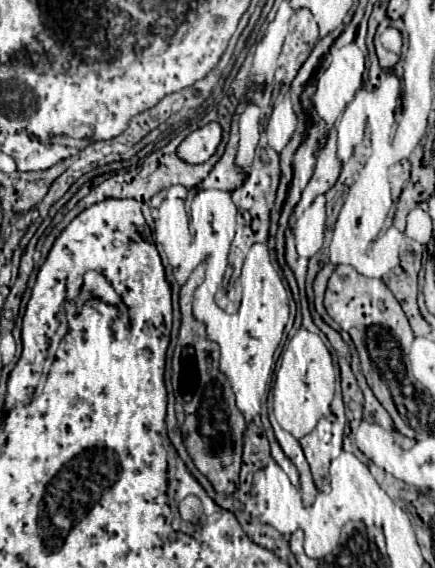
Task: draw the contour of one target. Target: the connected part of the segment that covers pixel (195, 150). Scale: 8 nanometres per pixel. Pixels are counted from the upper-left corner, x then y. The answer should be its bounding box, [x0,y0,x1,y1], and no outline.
[176,122,222,164]

